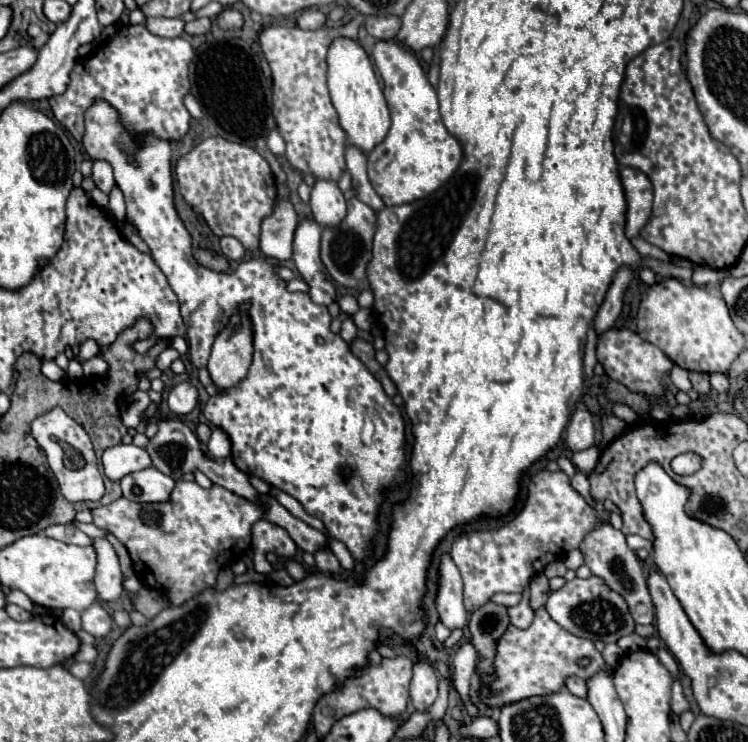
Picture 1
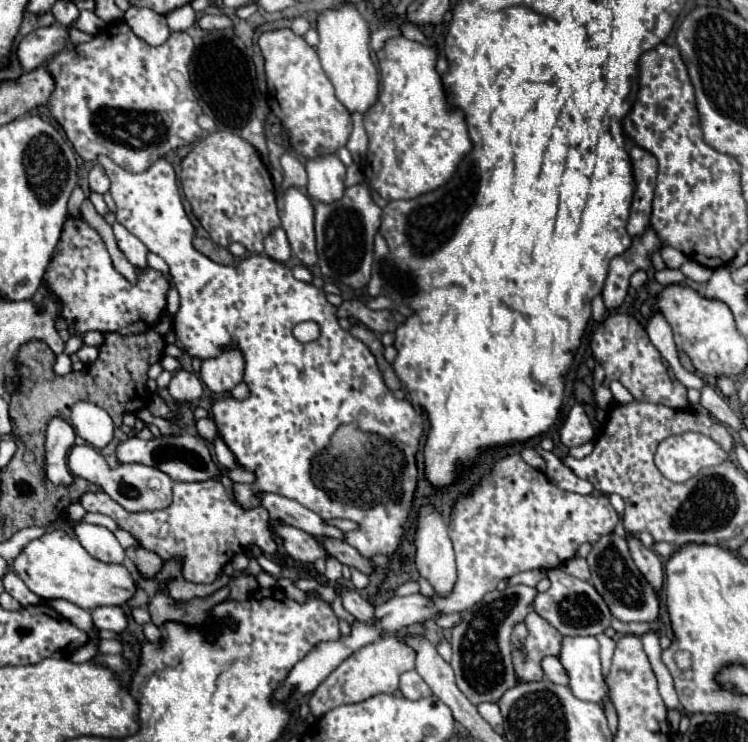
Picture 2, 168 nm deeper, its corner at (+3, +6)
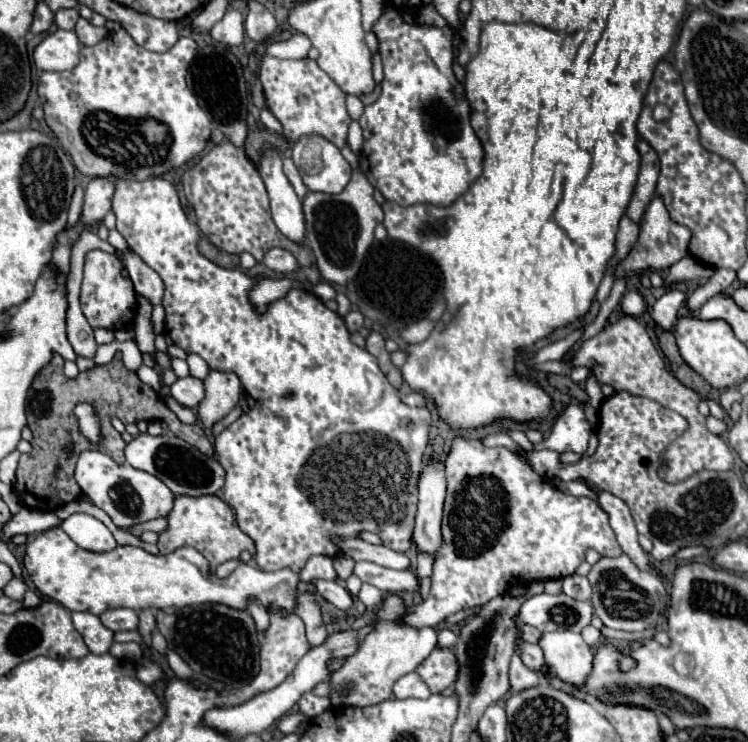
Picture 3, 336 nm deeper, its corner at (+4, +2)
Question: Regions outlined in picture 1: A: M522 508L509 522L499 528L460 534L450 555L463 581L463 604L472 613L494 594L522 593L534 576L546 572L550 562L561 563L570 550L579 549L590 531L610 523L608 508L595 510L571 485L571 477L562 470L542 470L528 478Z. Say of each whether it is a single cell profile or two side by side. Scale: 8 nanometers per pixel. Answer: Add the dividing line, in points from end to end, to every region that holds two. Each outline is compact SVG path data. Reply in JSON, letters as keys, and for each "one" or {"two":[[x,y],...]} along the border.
{"A":"one"}

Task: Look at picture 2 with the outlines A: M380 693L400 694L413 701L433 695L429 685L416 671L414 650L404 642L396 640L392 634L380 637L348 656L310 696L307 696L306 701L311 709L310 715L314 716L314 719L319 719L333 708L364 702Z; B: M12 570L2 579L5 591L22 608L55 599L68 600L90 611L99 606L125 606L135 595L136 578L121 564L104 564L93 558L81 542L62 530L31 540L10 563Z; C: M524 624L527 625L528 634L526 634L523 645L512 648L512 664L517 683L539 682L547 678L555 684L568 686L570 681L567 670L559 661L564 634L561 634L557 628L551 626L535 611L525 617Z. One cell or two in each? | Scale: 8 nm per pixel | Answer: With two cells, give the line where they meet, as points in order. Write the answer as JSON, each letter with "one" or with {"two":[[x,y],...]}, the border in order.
{"A":{"two":[[415,669],[410,669],[399,677],[399,693]]},"B":{"two":[[12,570],[28,587],[43,601]]},"C":{"two":[[558,657],[547,655],[540,662],[544,677]]}}

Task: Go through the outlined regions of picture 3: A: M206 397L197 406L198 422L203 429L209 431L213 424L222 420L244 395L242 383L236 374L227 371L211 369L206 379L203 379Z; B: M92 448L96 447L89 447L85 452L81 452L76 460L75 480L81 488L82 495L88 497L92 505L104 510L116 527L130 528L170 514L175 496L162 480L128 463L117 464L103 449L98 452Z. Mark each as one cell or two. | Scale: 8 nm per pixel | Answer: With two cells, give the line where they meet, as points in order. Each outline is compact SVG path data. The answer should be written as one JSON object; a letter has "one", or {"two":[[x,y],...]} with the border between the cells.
{"A":"one","B":"one"}

